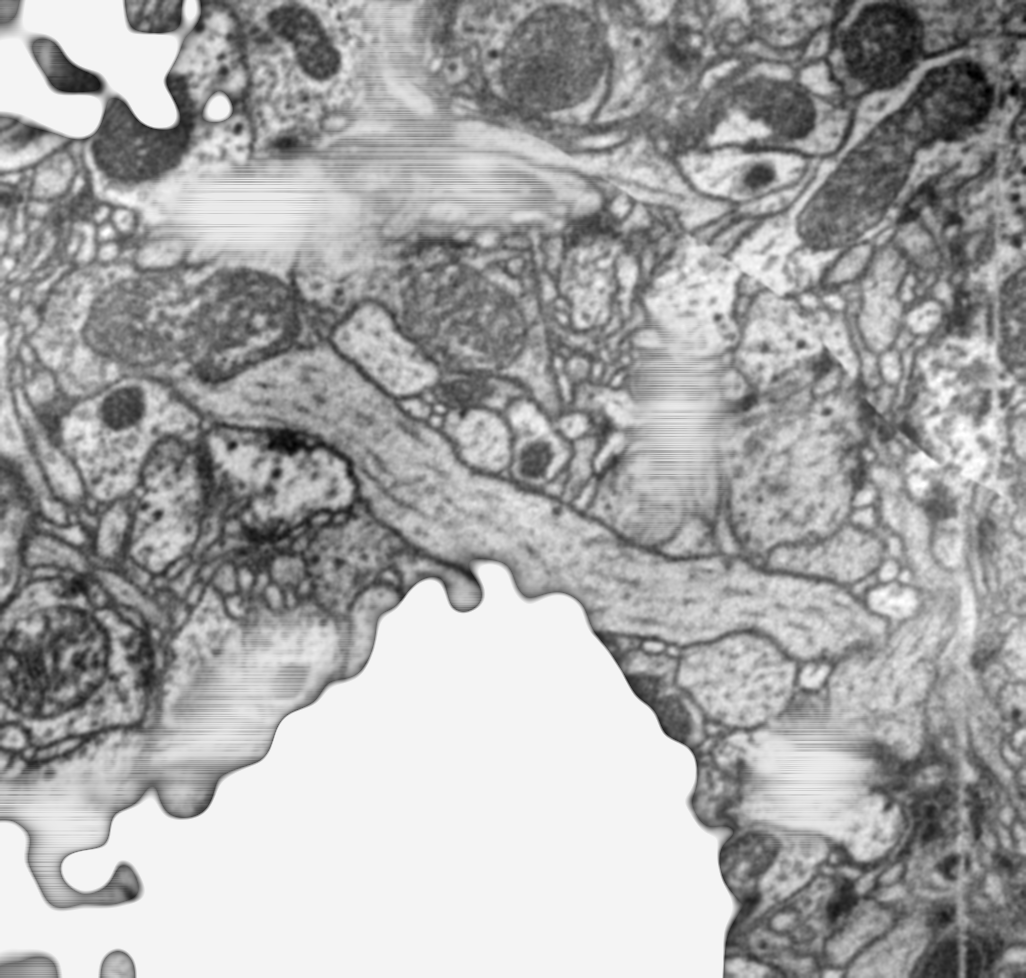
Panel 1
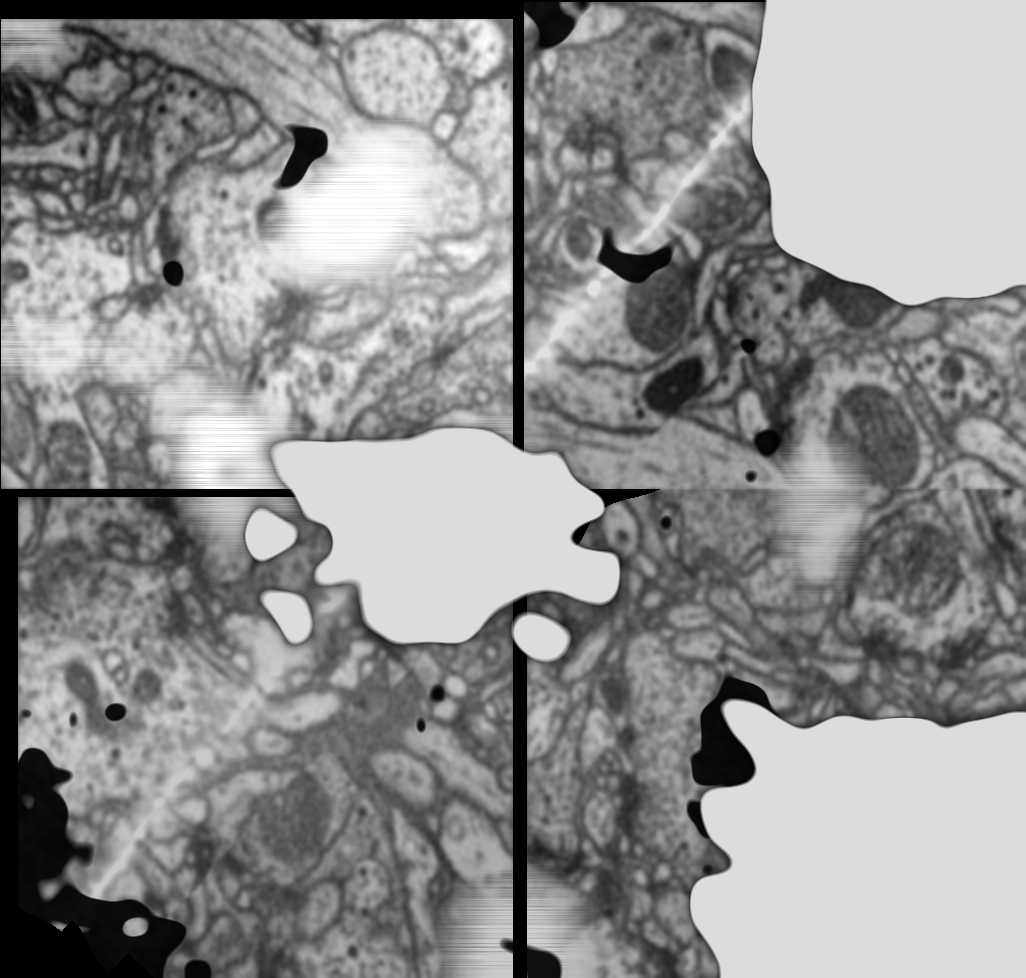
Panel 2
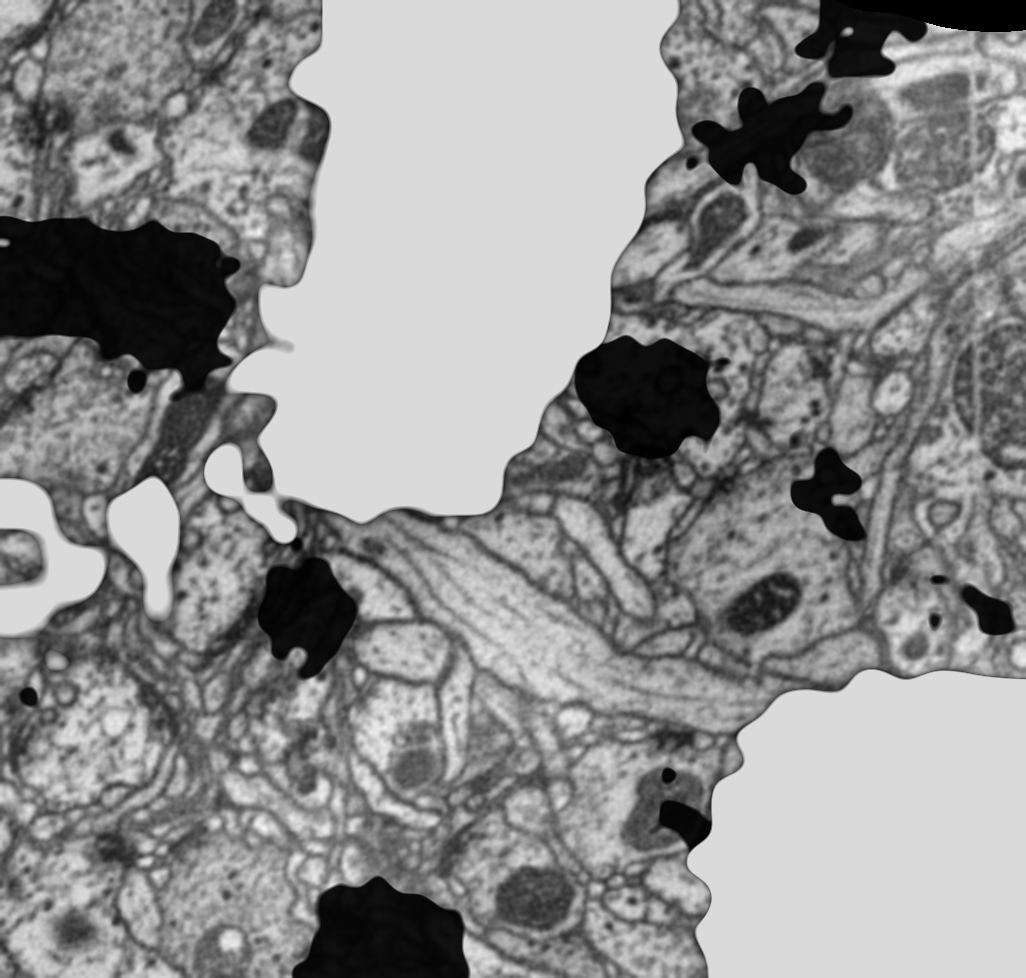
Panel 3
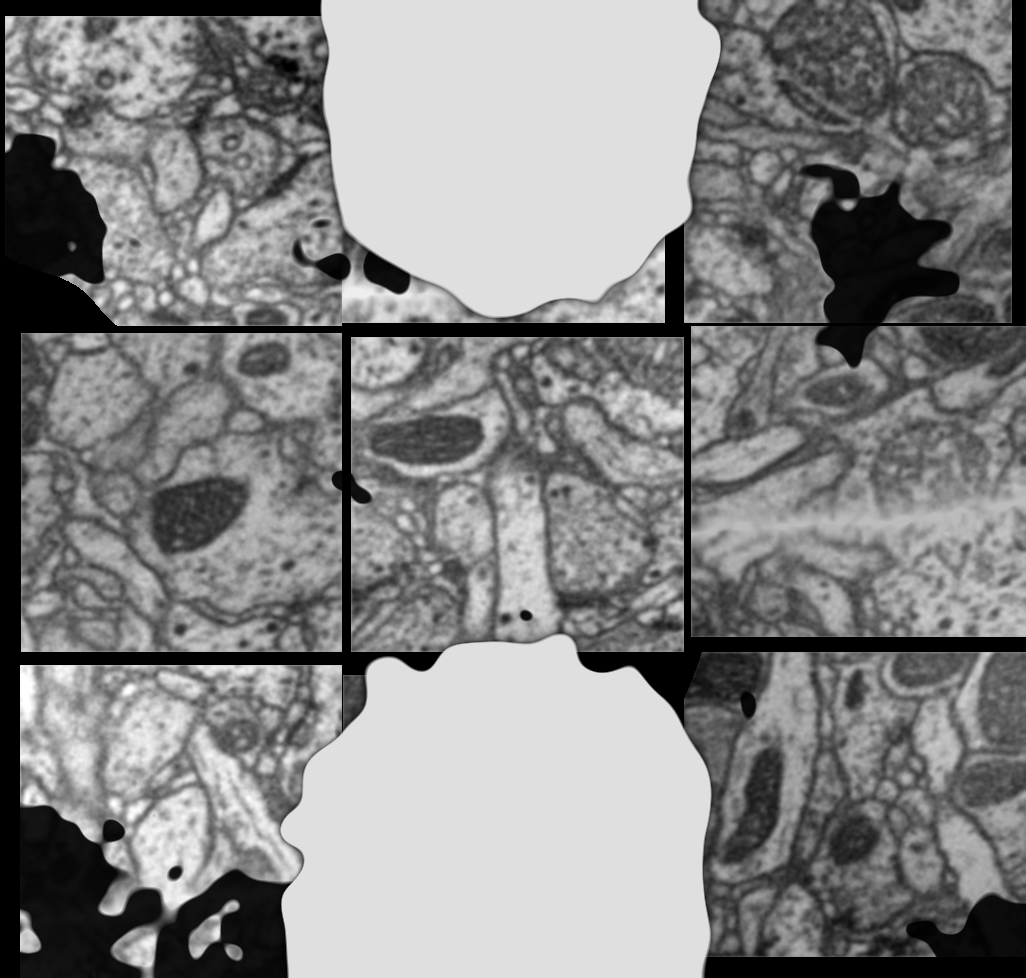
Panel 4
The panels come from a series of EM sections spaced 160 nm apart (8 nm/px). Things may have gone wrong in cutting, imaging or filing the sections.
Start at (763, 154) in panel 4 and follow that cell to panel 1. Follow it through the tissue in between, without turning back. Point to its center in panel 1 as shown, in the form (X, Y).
(923, 318)

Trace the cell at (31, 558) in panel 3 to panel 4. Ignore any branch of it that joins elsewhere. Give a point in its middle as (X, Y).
(216, 215)

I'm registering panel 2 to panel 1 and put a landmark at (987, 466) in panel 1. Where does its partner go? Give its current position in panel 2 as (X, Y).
(353, 392)

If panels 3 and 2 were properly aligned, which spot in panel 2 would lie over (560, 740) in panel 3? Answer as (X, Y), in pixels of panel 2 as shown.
(756, 417)

